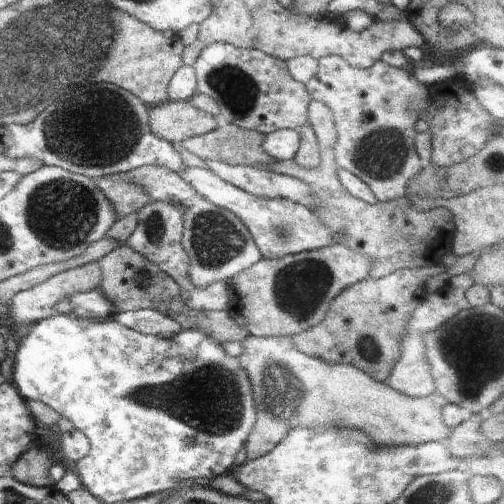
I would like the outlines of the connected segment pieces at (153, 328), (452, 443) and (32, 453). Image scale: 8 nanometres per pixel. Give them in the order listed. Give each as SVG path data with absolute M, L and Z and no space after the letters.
M150 309L122 312L116 314L116 320L126 328L132 328L145 335L162 336L162 338L174 338L180 328L180 324L174 322L172 317Z
M472 416L468 422L456 426L448 438L448 450L454 456L484 454L490 450L490 440L480 434L480 416Z
M38 446L38 450L30 448L28 452L23 452L20 460L12 466L14 478L38 488L50 485L49 475L52 462L48 460L50 458L48 452L50 450L42 450L40 446Z

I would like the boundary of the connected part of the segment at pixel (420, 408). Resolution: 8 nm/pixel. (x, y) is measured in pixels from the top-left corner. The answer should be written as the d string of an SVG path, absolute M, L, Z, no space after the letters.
M250 336L244 346L246 352L240 360L250 374L258 408L258 424L246 442L250 460L270 452L286 438L288 430L298 426L314 428L320 424L336 424L344 428L358 428L366 432L374 446L418 446L448 436L448 428L440 416L440 410L448 404L448 400L438 394L426 398L404 396L354 366L332 366L320 358L302 354L290 336Z

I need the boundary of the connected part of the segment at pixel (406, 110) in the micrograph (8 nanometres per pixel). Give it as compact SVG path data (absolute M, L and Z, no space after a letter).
M336 55L318 59L318 72L304 86L312 100L320 100L332 110L338 132L334 148L338 168L366 182L380 202L404 196L408 180L422 172L414 138L420 112L430 102L426 86L412 78L408 69L390 66L382 60L362 70L348 66Z

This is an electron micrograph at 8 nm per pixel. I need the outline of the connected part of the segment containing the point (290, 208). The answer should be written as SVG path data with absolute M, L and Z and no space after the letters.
M188 168L186 174L182 172L180 178L184 178L188 184L192 184L198 190L198 194L204 196L204 200L208 200L220 208L226 208L228 212L233 212L234 216L238 216L242 224L246 225L248 232L252 234L254 244L264 258L278 258L284 254L296 254L300 250L330 244L330 232L326 228L322 228L322 224L318 220L308 220L308 218L316 218L316 216L292 200L256 198L236 186L226 184L222 178L216 176L214 172L210 172L208 168Z

